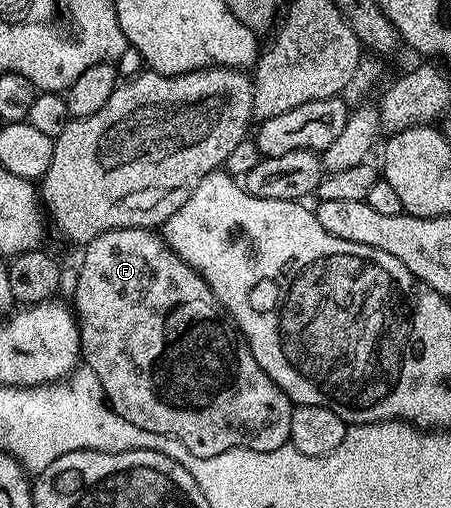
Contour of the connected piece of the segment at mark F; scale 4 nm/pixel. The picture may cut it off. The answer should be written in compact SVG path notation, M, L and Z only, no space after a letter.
M124 227L99 233L90 243L84 244L81 255L81 268L77 271L77 284L73 287L73 303L71 307L79 316L81 329L81 359L84 366L89 367L95 377L99 377L99 385L103 385L105 401L110 409L119 413L123 421L131 421L131 425L139 425L139 429L147 429L147 433L163 433L167 437L175 437L175 441L183 441L187 449L195 457L215 457L219 453L227 453L227 449L242 447L256 451L274 451L289 443L291 433L291 415L294 404L289 398L263 373L259 361L251 353L236 327L223 314L217 298L205 284L205 279L195 268L187 265L165 244L160 234L147 227Z

